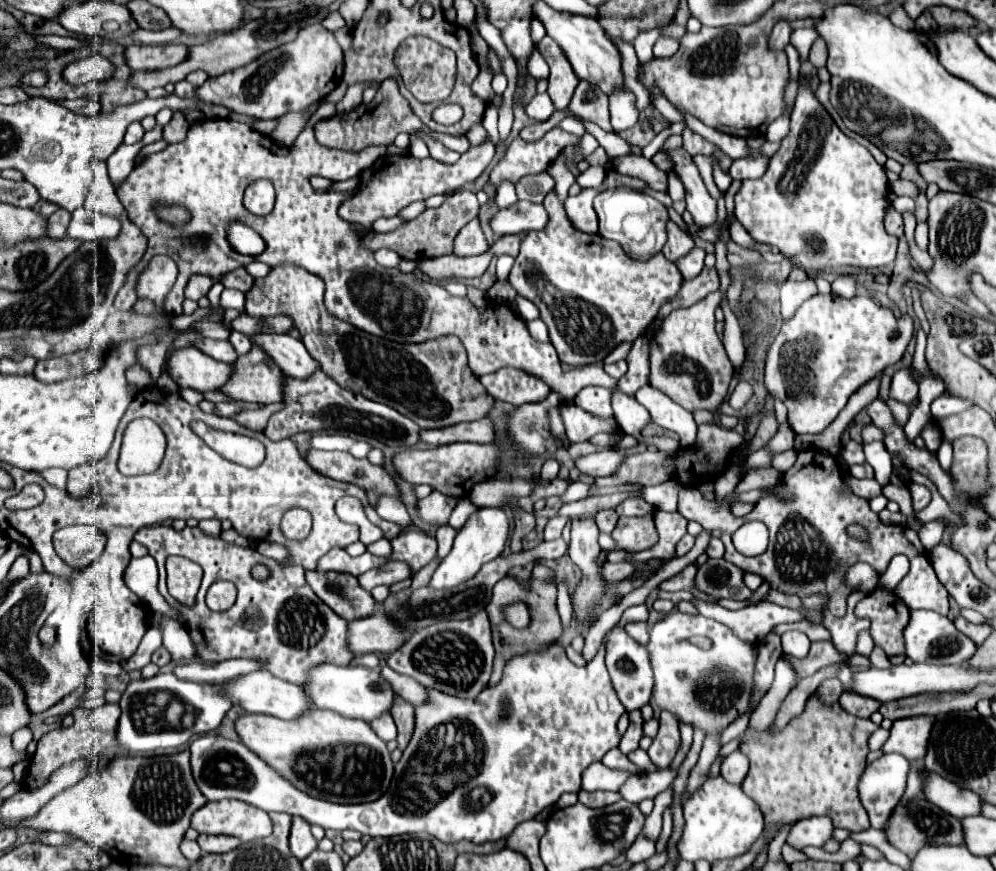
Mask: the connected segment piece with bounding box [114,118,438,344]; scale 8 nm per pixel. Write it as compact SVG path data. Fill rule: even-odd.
M222 118L192 124L186 140L146 156L140 168L134 168L130 176L116 188L128 218L148 238L148 250L144 258L130 268L114 306L118 310L130 310L134 306L134 282L148 260L156 254L170 256L176 260L180 270L178 280L166 300L166 310L174 316L182 314L184 286L192 274L210 274L218 282L226 272L246 266L252 260L260 260L270 268L292 262L324 280L324 306L334 318L340 318L368 334L396 342L414 344L438 336L432 334L432 328L428 328L432 314L432 302L428 298L430 284L422 282L414 274L402 274L398 268L382 268L374 260L374 254L360 246L360 236L352 232L350 224L338 218L336 208L354 192L316 194L312 190L308 182L310 176L346 180L350 176L358 176L360 170L354 168L366 168L362 166L362 156L354 152L342 152L344 150L320 146L314 140L312 126L304 128L296 142L286 148L276 146L270 136L250 130L246 124L236 120ZM260 178L270 180L276 188L276 206L268 216L252 216L242 204L246 186ZM156 204L182 206L190 214L190 220L184 226L170 226L156 218ZM232 220L244 222L262 236L266 242L262 254L244 256L228 244L226 228Z

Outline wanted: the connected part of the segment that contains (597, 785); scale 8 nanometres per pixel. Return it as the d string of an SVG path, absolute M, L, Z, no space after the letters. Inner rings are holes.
M602 762L590 764L582 772L582 788L592 792L592 790L618 790L630 774L622 770L610 770Z

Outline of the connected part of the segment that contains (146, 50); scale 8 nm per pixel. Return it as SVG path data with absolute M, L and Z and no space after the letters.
M130 44L124 50L126 66L132 71L160 70L166 66L174 66L188 56L188 46L182 44Z

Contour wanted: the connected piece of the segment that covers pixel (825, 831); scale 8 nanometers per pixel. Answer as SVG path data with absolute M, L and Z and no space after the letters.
M806 818L792 826L792 830L786 836L786 844L790 844L796 850L802 850L804 846L822 846L832 836L832 824L828 818Z

